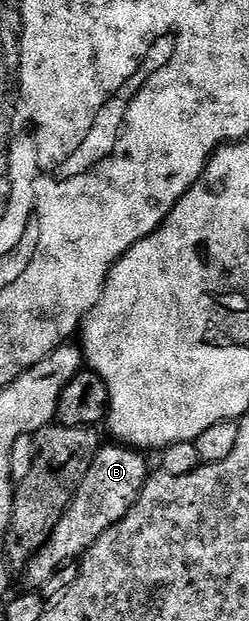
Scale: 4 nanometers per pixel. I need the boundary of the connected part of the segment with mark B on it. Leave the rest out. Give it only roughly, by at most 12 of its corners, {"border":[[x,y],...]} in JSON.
{"border":[[102,445],[63,520],[24,567],[44,588],[119,524],[151,473]]}

